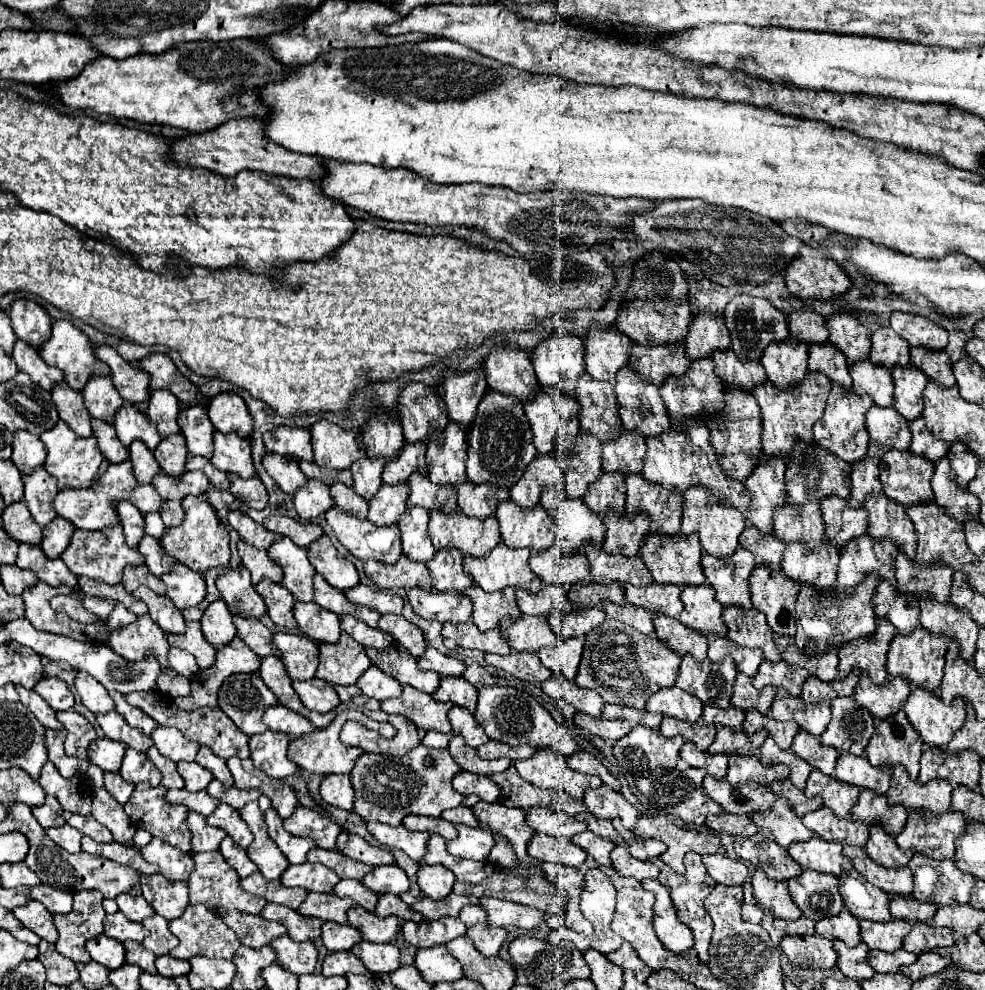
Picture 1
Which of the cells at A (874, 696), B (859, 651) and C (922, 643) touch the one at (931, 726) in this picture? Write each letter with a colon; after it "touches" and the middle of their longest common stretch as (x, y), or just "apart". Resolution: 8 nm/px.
A: touches (907, 698)
B: apart
C: touches (925, 689)

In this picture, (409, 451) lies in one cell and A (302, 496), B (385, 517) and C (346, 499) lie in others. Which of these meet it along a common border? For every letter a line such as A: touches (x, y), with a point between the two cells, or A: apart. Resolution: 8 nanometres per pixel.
A: apart
B: touches (395, 483)
C: apart

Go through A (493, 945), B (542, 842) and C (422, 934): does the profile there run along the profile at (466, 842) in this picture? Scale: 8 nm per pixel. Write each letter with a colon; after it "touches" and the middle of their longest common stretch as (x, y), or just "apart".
A: apart
B: apart
C: apart

